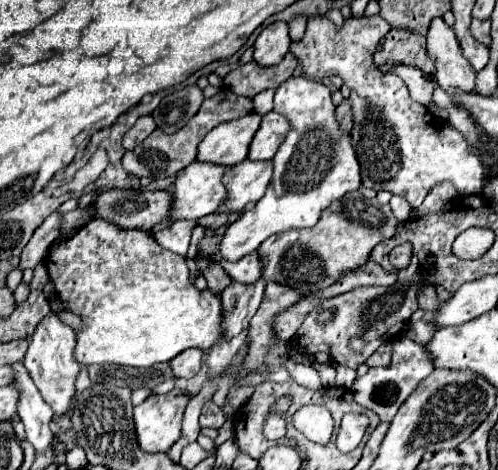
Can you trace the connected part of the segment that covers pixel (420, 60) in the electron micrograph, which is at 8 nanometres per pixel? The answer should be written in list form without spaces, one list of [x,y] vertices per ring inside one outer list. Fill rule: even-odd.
[[[391,28],[387,36],[381,40],[379,48],[375,50],[373,60],[377,68],[407,64],[407,66],[419,68],[429,76],[435,74],[433,60],[427,58],[425,37],[405,28],[403,30]]]

